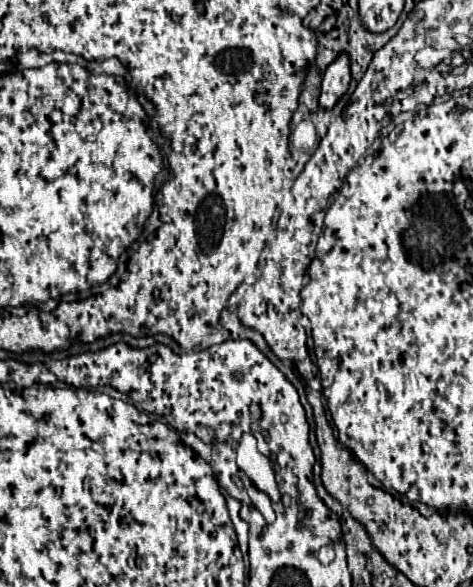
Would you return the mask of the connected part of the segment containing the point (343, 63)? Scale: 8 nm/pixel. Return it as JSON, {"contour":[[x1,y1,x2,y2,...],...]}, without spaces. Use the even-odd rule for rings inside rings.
{"contour":[[341,54,323,74,319,106,325,110,331,110,335,106,335,102,347,92,349,82,351,82,349,58,347,58,347,54]]}

